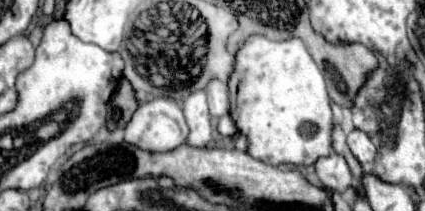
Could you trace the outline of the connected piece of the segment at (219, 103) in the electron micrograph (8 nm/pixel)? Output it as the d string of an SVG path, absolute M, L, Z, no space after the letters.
M211 79L205 87L209 99L209 111L213 117L223 117L229 113L229 89L227 83L219 79Z

